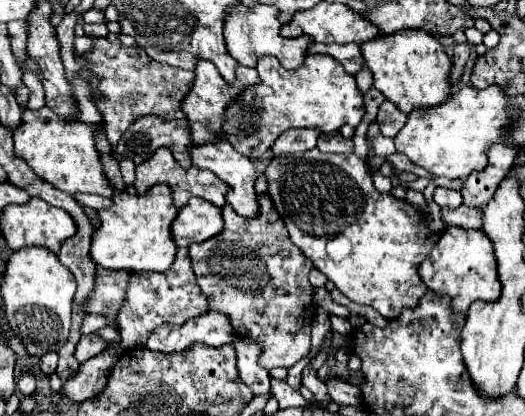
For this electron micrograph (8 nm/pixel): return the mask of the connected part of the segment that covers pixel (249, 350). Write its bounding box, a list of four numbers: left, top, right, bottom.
[234,339,270,395]

